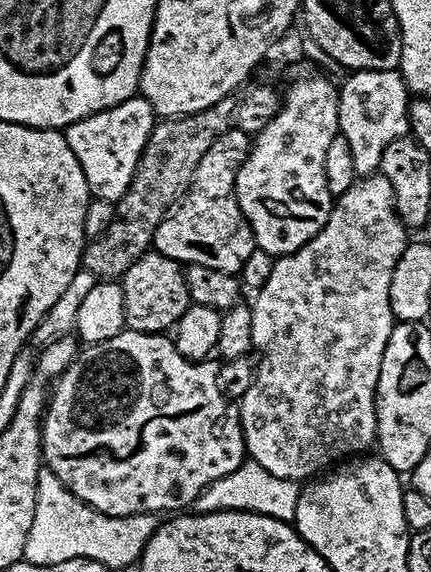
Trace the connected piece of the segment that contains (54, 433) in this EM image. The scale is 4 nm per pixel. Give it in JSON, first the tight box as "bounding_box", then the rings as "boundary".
{"bounding_box":[42,330,247,516],"boundary":[[[123,330],[108,341],[100,341],[83,347],[74,361],[70,363],[62,375],[58,377],[52,388],[52,395],[44,409],[42,420],[42,459],[50,476],[60,478],[60,482],[76,498],[83,500],[89,508],[95,508],[106,516],[135,516],[141,512],[174,514],[197,501],[198,495],[212,482],[232,474],[247,459],[246,443],[242,433],[242,423],[238,417],[238,404],[231,402],[226,393],[218,385],[217,363],[207,358],[192,361],[184,358],[180,350],[176,350],[173,339],[169,335],[157,332],[131,332]]]}

